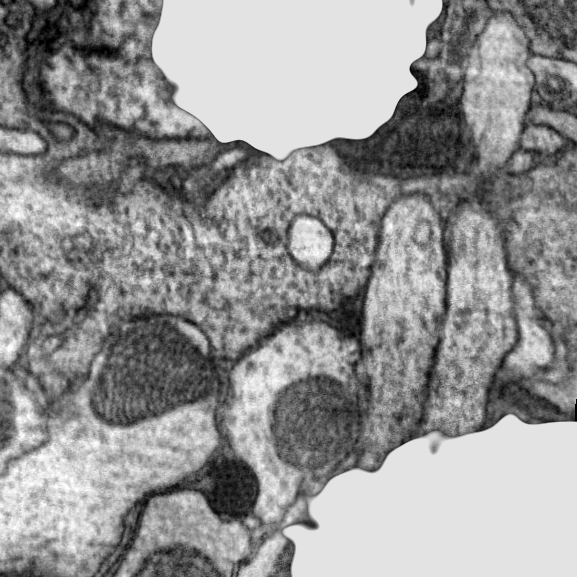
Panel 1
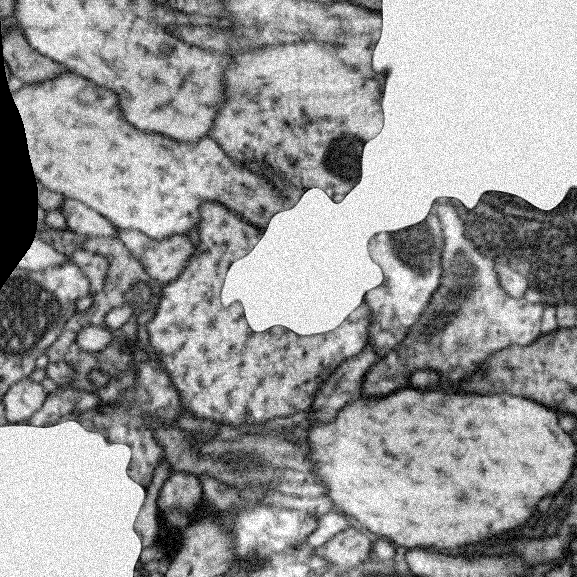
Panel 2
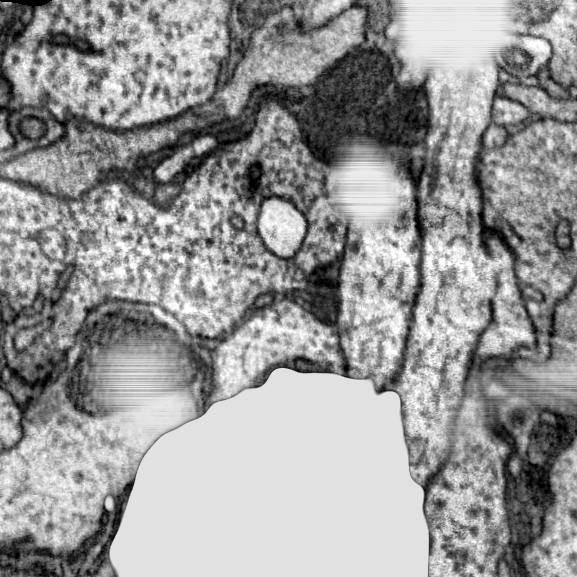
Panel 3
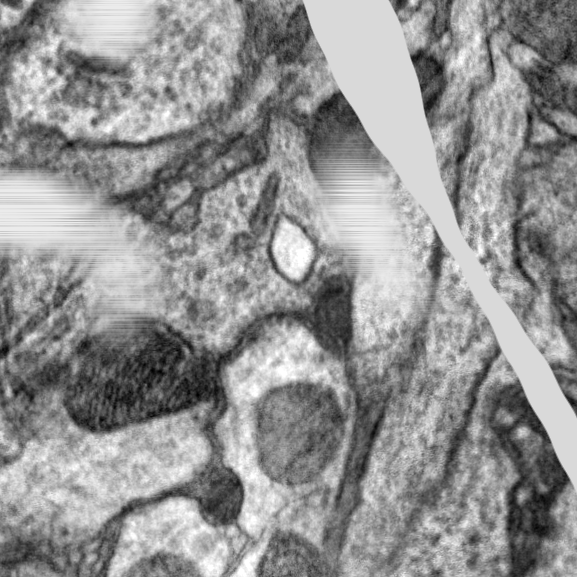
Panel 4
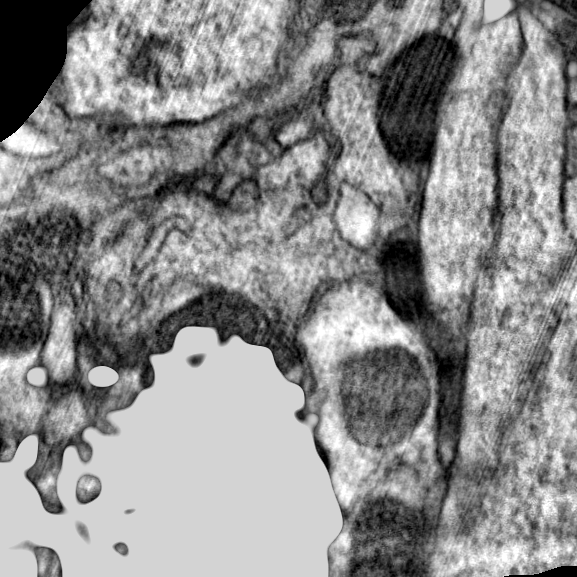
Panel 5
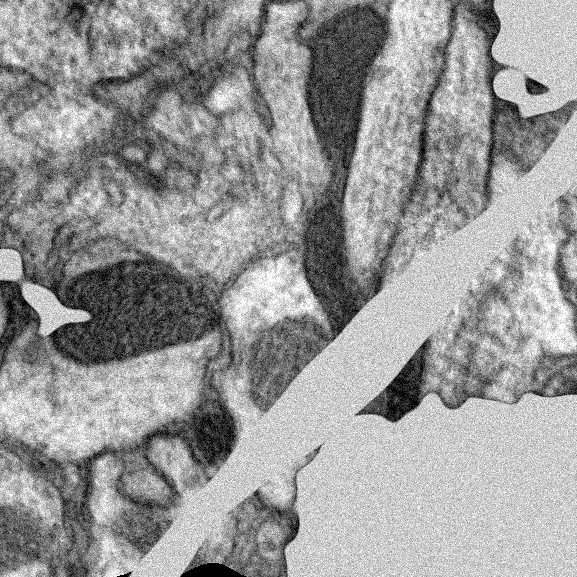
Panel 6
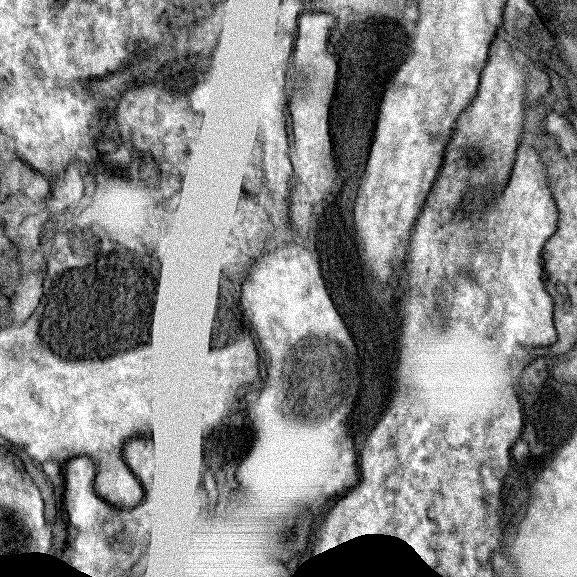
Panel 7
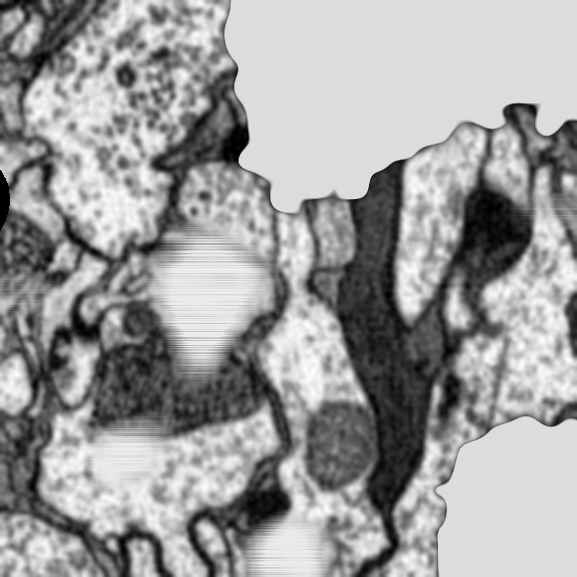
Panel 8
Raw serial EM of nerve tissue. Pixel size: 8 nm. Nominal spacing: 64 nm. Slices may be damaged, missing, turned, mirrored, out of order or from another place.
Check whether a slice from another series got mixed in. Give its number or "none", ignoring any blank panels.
2

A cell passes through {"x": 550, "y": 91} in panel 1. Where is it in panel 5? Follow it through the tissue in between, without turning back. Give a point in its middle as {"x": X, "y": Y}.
{"x": 566, "y": 28}

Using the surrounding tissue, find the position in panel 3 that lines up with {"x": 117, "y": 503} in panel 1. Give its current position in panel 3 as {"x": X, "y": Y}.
{"x": 99, "y": 494}

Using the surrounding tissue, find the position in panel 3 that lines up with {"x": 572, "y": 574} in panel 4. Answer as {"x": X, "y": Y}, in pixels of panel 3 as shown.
{"x": 568, "y": 542}

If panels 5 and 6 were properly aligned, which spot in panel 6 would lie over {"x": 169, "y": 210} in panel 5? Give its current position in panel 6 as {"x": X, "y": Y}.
{"x": 96, "y": 171}

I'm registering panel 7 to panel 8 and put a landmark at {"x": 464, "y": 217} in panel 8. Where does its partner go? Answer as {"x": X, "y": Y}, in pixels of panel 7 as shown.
{"x": 441, "y": 156}

